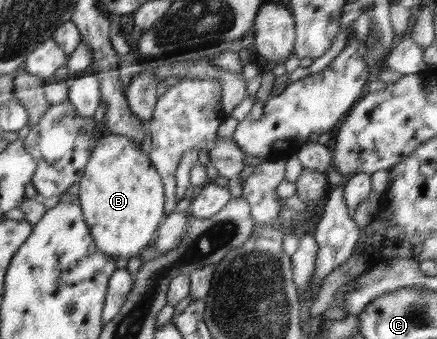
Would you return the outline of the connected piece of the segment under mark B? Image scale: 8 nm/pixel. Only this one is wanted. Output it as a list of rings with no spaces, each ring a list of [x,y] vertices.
[[[107,132],[97,141],[79,180],[83,219],[97,249],[107,255],[136,257],[151,243],[164,218],[164,187],[144,144]]]

